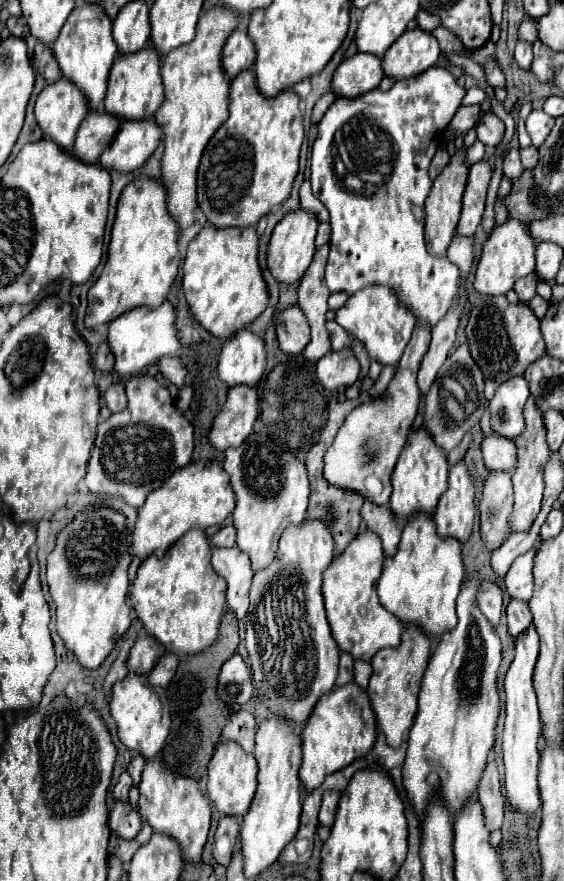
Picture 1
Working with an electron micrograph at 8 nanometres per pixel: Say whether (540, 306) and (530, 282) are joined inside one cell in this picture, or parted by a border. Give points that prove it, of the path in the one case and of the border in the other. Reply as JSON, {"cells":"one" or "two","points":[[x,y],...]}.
{"cells":"two","points":[[527,304],[537,293]]}

